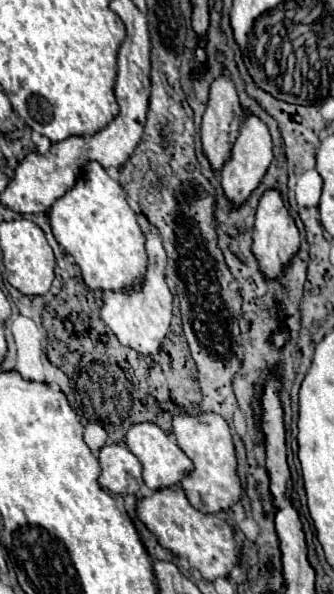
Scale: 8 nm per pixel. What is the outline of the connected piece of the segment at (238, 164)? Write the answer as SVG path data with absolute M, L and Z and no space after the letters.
M244 108L244 120L242 120L242 126L240 126L240 134L230 150L230 158L224 162L224 168L222 168L222 188L224 188L224 194L226 198L240 206L248 196L250 192L260 184L266 168L270 166L272 162L272 140L270 140L270 132L266 128L266 124L254 116L250 110Z

